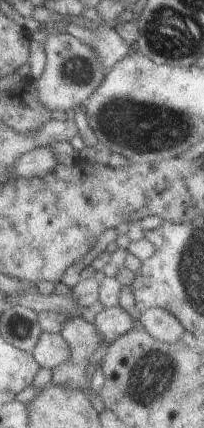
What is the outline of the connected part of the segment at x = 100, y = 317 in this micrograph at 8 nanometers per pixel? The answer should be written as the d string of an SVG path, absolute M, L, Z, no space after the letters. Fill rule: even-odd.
M119 306L98 307L93 319L96 333L108 343L133 328L133 322L127 311Z

